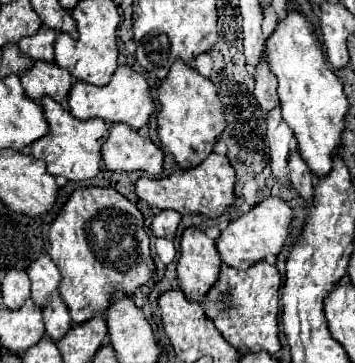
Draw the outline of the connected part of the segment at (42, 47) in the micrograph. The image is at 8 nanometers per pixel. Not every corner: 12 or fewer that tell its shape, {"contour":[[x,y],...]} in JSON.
{"contour":[[42,27],[18,47],[36,61],[54,61],[56,33]]}

